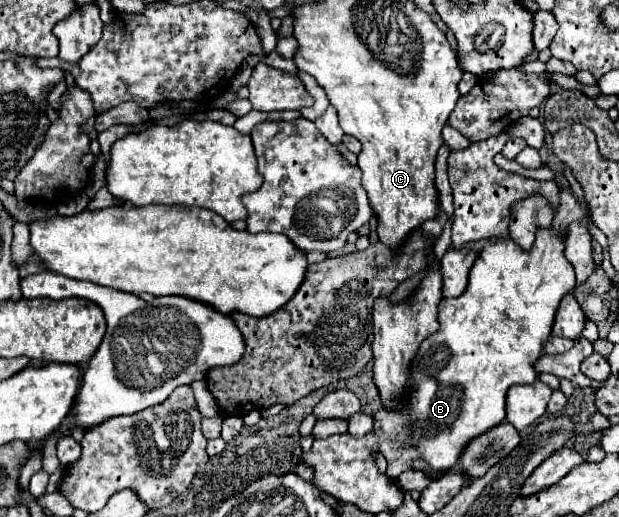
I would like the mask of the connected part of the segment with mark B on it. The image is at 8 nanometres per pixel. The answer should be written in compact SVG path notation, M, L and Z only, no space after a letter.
M540 228L534 246L528 252L512 240L484 246L470 270L466 292L460 298L444 298L438 306L440 328L420 344L420 350L410 364L410 392L402 398L406 402L400 402L398 408L382 406L372 416L378 448L388 460L388 478L398 478L404 470L412 470L412 464L418 458L434 472L450 470L458 464L470 440L506 420L506 392L514 384L532 384L538 378L534 362L542 356L542 344L550 336L562 296L568 294L574 284L574 268L564 258L564 238L556 236L550 228Z

